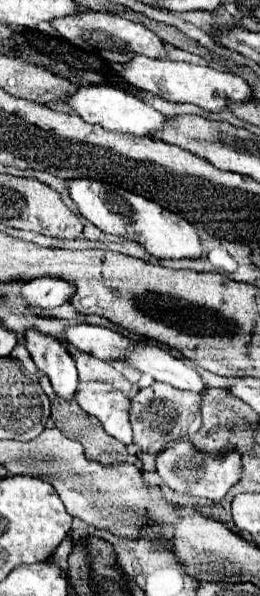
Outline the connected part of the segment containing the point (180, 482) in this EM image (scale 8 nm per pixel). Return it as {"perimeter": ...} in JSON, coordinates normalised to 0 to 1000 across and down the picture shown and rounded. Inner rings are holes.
{"perimeter":[[[685,740],[685,743],[654,743],[600,767],[600,790],[623,800],[631,814],[646,814],[677,827],[846,841],[923,800],[923,763],[885,760],[885,763],[862,763],[854,770],[823,770],[738,753],[738,743]]]}

